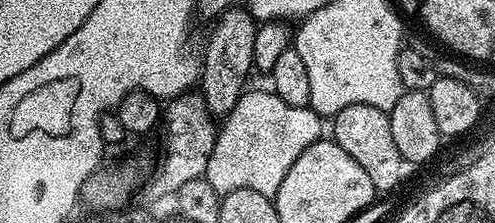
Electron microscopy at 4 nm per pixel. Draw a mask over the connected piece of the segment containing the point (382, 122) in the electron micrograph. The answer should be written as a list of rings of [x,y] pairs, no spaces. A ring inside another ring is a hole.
[[[354,103],[340,110],[330,122],[330,136],[335,143],[353,158],[358,166],[365,170],[374,183],[377,193],[384,194],[400,186],[404,161],[398,154],[398,148],[391,137],[390,122],[387,113],[377,107],[368,106],[366,103]]]

